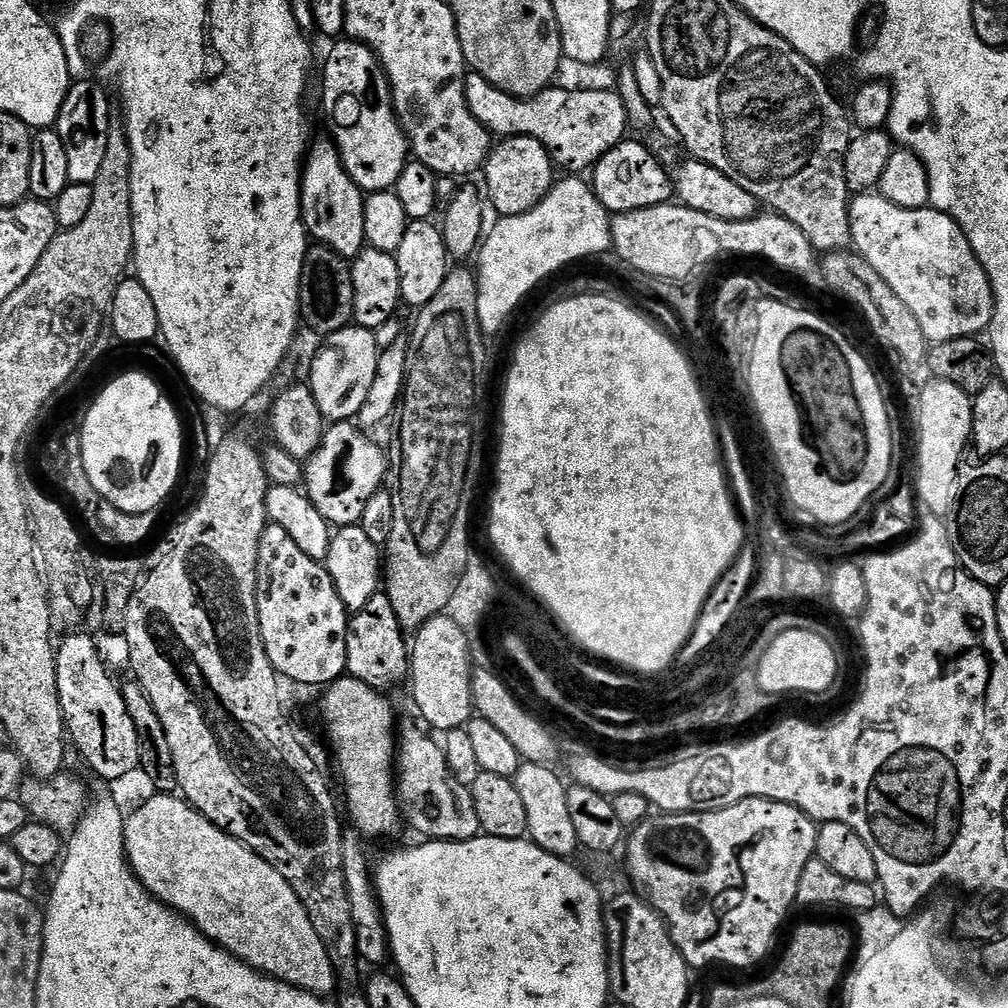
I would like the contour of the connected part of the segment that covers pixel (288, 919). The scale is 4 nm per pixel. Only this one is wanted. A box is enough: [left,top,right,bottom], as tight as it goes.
[124,794,337,998]

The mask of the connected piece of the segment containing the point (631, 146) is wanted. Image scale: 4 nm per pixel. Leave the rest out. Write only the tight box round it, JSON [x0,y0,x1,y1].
[590,138,674,214]

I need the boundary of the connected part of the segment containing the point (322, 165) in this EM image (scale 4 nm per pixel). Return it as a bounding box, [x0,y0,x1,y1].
[300,138,365,262]

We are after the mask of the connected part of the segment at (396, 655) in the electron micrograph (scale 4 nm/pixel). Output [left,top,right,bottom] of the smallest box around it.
[346,594,410,690]

